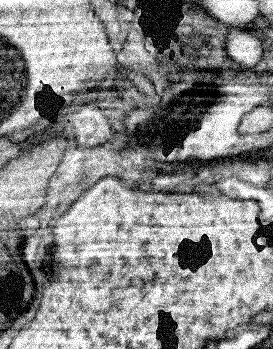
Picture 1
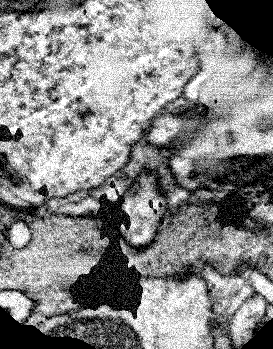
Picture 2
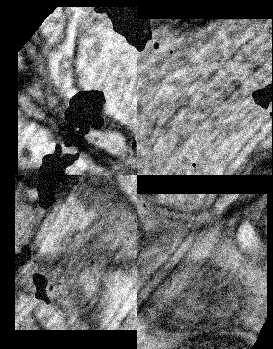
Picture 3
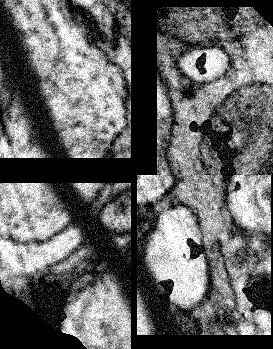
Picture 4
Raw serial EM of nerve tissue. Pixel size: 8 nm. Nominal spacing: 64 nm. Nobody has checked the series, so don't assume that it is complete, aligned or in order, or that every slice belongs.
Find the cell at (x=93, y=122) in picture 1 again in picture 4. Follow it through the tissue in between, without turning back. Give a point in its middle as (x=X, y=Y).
(x=145, y=183)

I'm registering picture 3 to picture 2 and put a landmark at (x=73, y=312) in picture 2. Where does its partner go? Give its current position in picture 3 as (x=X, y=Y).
(x=226, y=325)

